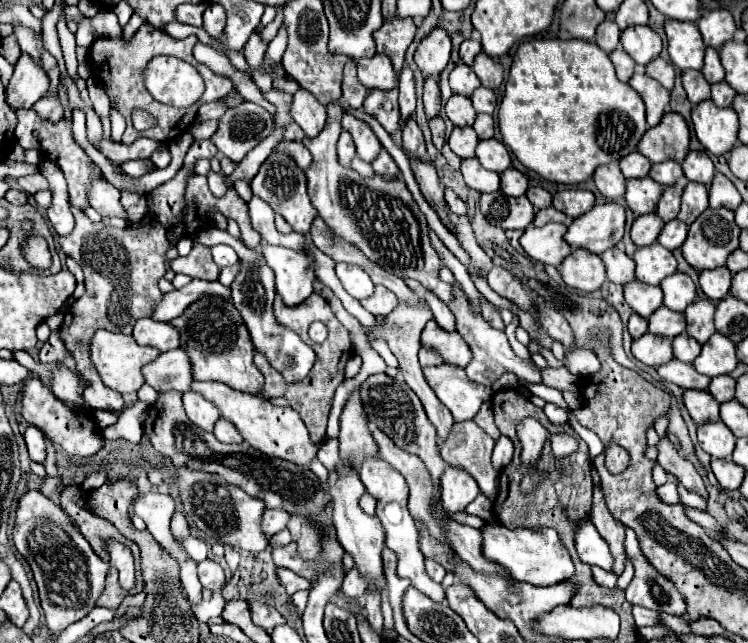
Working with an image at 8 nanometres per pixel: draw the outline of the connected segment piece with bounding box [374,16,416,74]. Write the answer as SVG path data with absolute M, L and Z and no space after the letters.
M394 16L392 20L384 20L384 24L374 32L376 48L378 52L384 52L390 56L396 74L400 74L400 68L404 66L404 54L414 40L416 24L412 18L398 18Z

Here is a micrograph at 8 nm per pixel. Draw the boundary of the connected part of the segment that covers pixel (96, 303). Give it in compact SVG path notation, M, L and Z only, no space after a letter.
M72 208L72 212L76 218L76 228L70 236L62 236L58 244L82 266L86 276L86 294L72 304L70 320L66 320L60 328L60 338L76 360L76 370L88 382L84 390L86 402L96 410L122 410L122 394L104 386L86 348L90 346L94 332L100 328L132 334L136 320L152 316L156 304L160 304L162 292L158 288L158 280L166 274L166 252L170 248L166 228L160 222L152 222L146 226L118 230L106 224L90 222L90 218L84 212L76 212L76 208Z

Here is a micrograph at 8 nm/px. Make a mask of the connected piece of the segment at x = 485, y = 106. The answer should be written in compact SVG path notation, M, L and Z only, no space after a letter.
M480 86L474 94L472 94L472 104L476 108L476 112L486 112L486 114L494 114L496 110L496 96L490 88Z

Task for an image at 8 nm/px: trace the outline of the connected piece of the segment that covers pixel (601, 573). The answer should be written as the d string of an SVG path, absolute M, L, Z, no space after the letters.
M591 566L591 568L593 570L594 582L596 582L598 586L604 586L604 588L614 588L614 586L616 586L618 576L616 576L614 572L606 572L606 570L602 570L602 568L598 566Z

